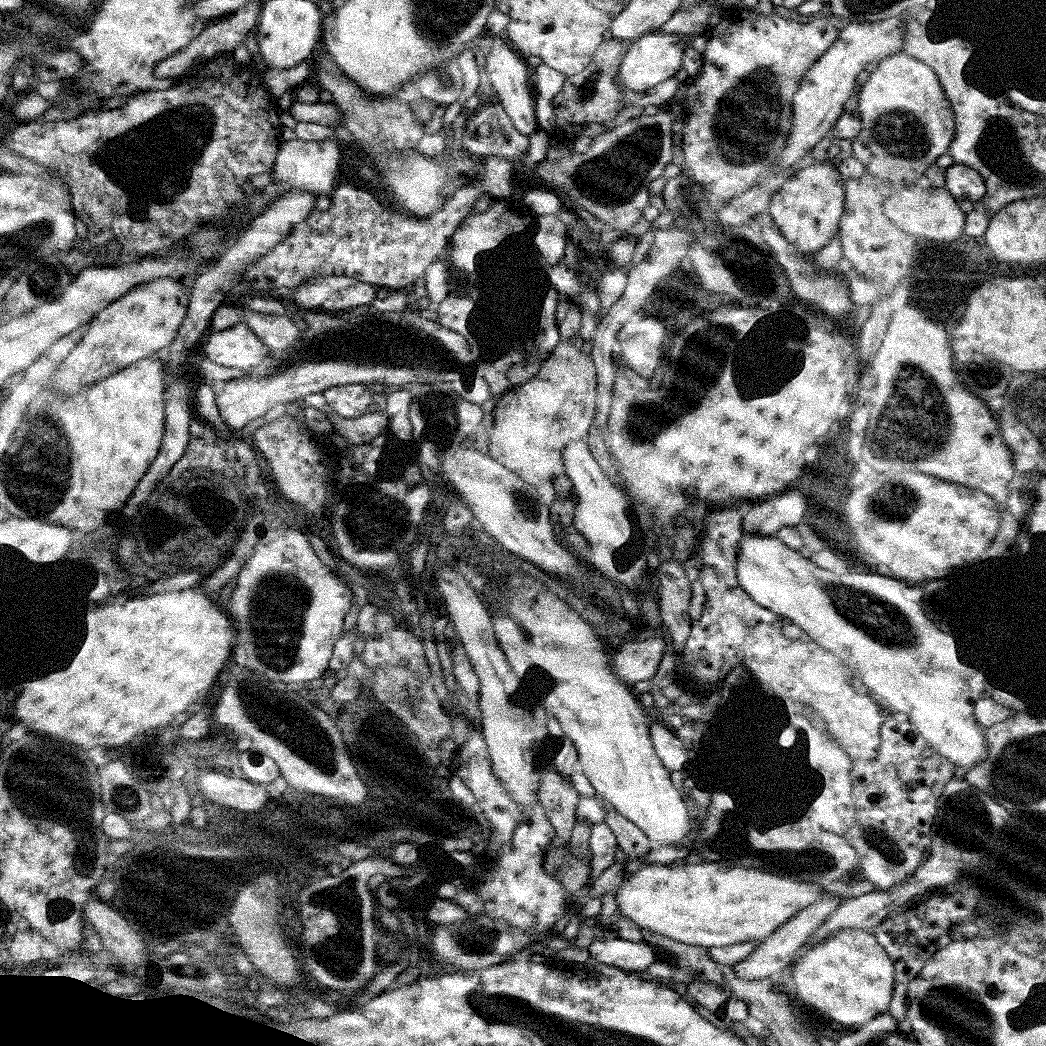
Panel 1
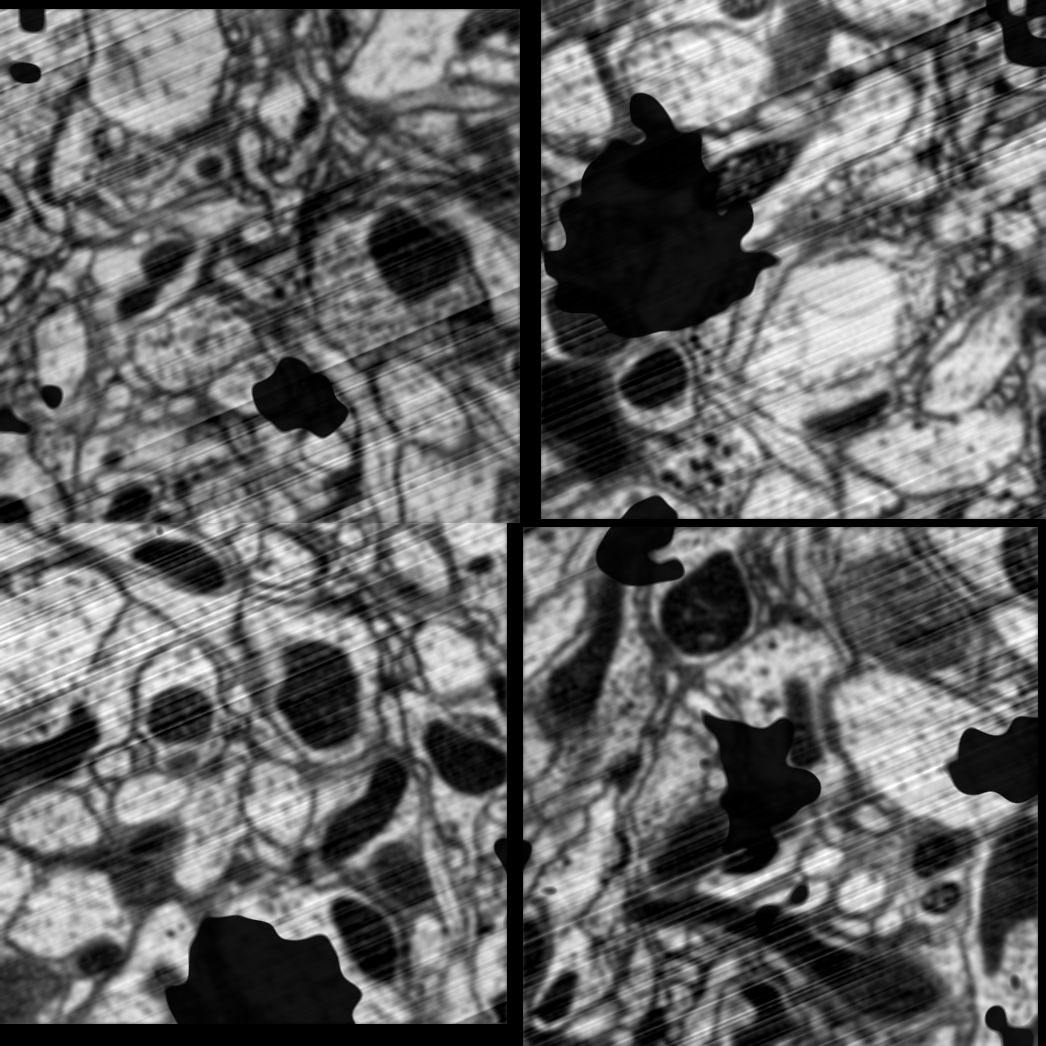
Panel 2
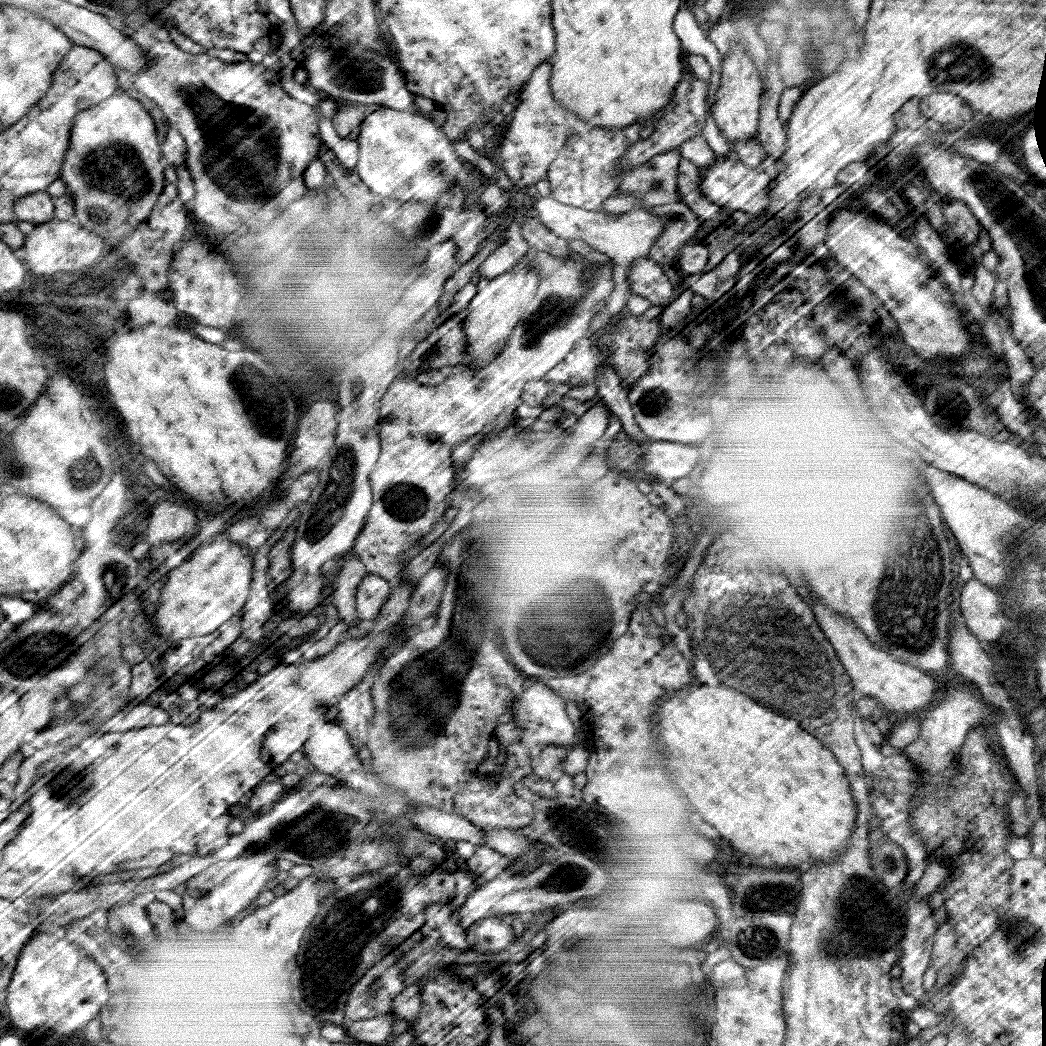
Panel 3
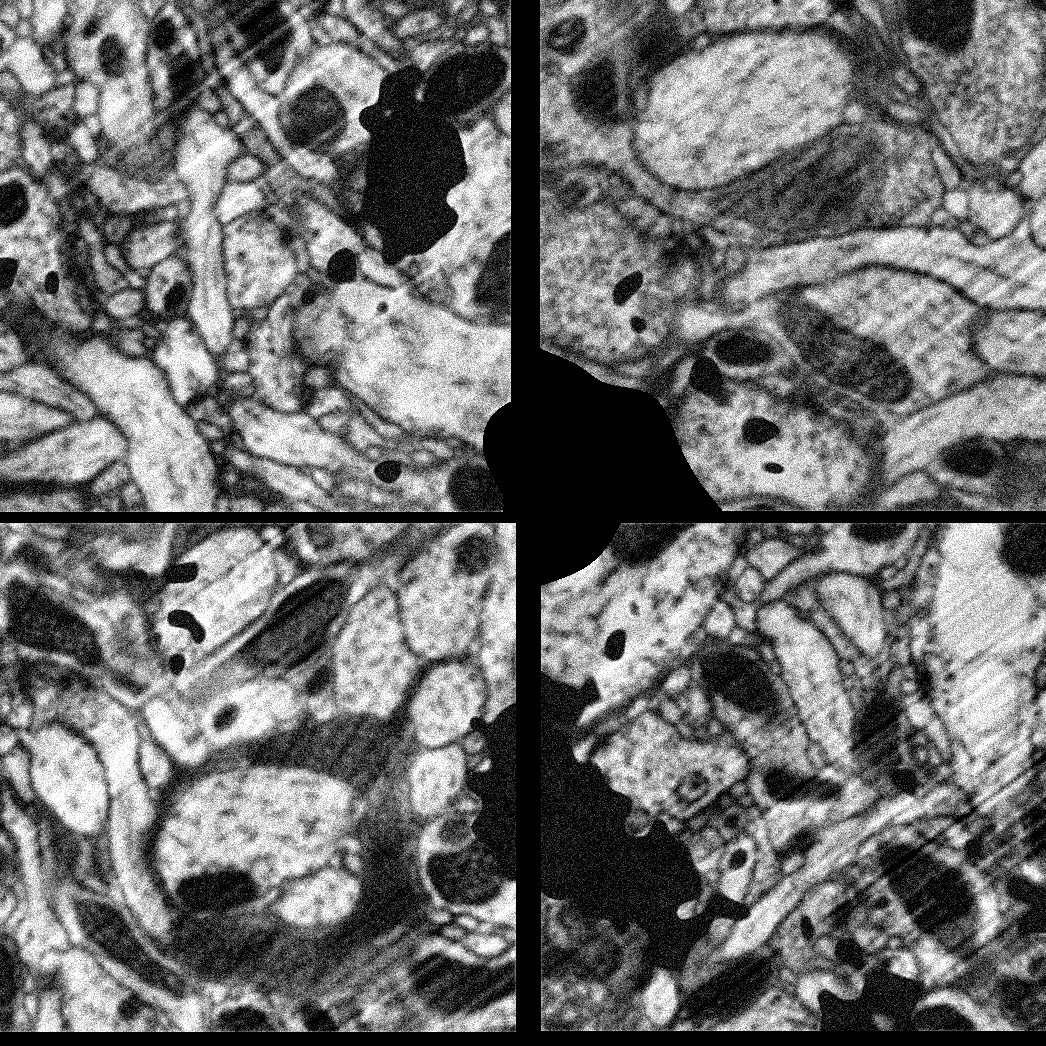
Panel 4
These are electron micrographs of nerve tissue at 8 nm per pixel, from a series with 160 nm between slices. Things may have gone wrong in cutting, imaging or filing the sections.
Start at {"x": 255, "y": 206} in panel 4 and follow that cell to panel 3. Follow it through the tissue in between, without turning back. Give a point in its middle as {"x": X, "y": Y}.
{"x": 623, "y": 238}

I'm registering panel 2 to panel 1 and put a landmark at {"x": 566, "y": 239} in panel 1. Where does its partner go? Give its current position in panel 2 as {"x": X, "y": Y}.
{"x": 3, "y": 333}

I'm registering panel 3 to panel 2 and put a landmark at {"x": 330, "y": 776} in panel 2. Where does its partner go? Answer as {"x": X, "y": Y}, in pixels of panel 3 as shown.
{"x": 252, "y": 247}

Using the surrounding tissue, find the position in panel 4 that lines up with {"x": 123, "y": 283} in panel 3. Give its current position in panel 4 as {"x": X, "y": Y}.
{"x": 377, "y": 827}

